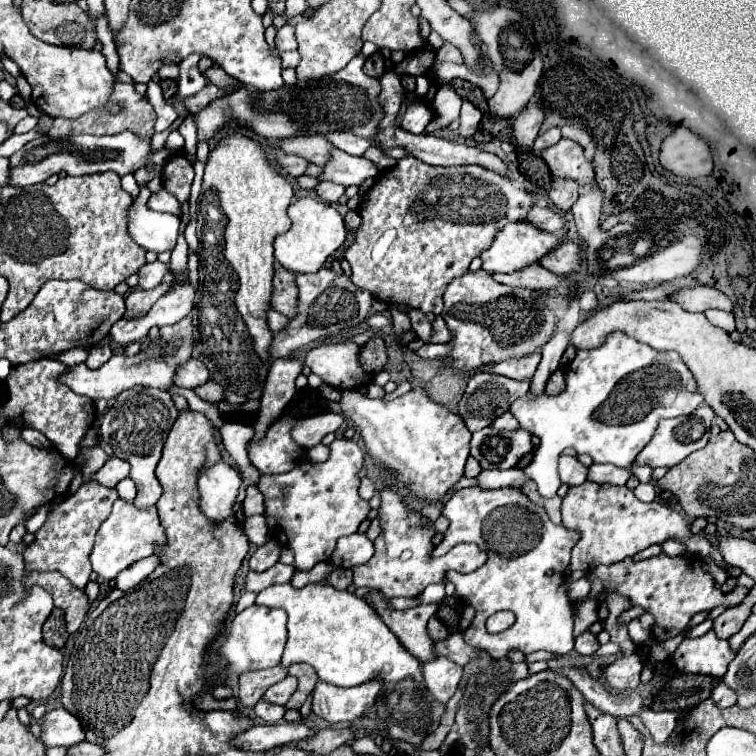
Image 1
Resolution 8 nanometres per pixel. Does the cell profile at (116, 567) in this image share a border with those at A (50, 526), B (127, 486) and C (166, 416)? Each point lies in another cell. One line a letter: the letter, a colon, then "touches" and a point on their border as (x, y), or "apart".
A: touches (96, 533)
B: touches (126, 501)
C: touches (143, 507)

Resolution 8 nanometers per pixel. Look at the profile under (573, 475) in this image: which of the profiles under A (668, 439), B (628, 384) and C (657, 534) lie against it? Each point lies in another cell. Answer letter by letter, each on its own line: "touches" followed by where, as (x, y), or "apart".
A: apart
B: touches (557, 469)
C: touches (578, 485)

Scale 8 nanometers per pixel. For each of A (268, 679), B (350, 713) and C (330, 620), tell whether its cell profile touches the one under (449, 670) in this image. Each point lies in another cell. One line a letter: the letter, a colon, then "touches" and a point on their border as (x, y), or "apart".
A: apart
B: apart
C: touches (427, 690)

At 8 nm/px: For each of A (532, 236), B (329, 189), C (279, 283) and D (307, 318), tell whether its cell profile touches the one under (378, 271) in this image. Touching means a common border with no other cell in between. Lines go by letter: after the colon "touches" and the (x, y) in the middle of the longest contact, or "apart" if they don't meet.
A: touches (499, 232)
B: apart
C: apart
D: touches (363, 288)

